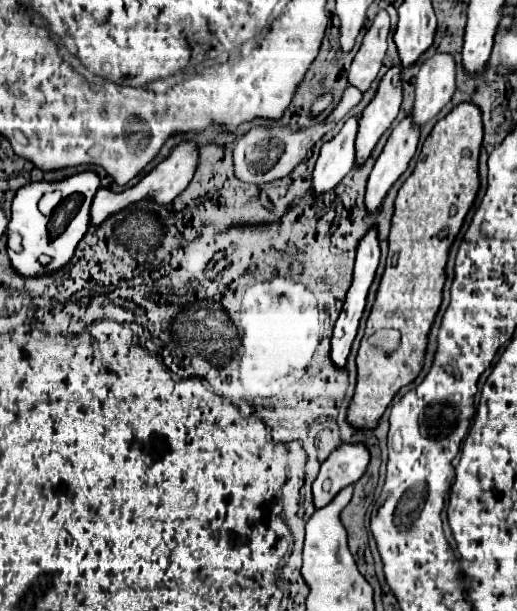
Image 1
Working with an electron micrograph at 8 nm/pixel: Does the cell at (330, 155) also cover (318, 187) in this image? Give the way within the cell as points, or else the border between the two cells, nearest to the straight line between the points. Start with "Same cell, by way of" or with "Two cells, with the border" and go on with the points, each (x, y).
Same cell, by way of (325, 175)

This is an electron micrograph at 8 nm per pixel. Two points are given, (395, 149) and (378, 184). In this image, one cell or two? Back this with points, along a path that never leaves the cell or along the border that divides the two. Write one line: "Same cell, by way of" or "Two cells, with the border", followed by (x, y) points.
Same cell, by way of (391, 167)

